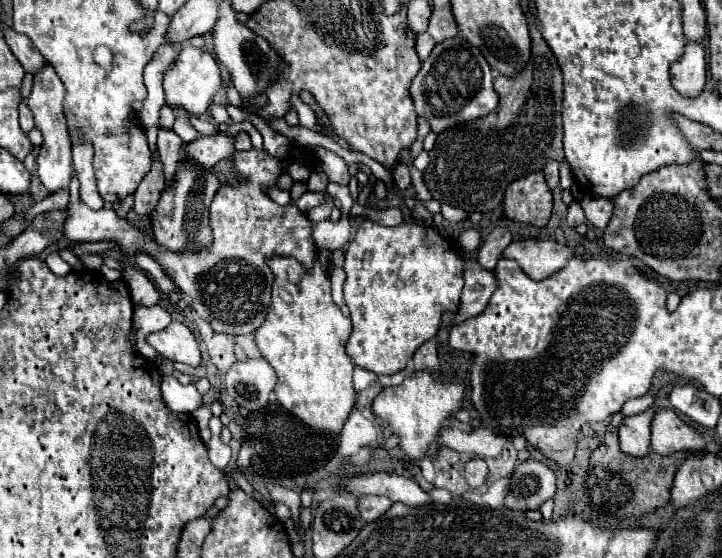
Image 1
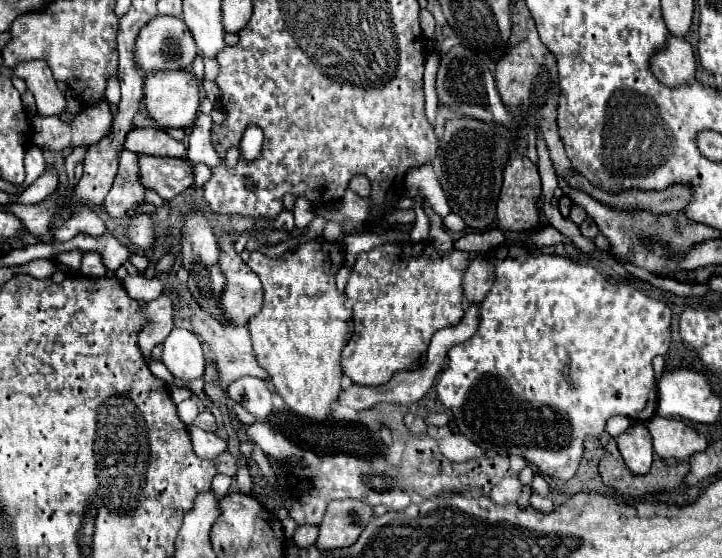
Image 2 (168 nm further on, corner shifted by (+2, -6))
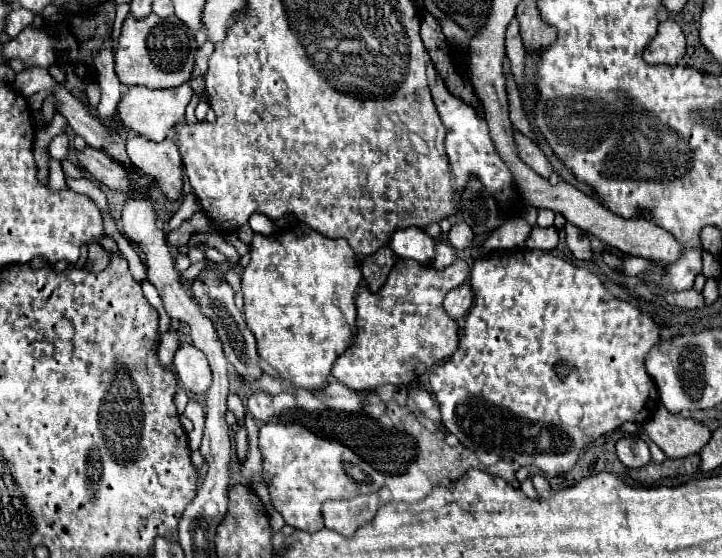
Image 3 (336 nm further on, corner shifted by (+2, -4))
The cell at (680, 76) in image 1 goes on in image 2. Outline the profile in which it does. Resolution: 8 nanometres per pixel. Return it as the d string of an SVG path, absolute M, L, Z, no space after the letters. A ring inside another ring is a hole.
M671 36L667 40L665 50L659 52L651 62L653 62L651 68L653 68L655 78L669 88L689 84L695 80L697 60L687 40Z

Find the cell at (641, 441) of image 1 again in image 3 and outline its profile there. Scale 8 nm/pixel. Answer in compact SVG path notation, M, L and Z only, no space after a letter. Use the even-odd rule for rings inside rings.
M621 438L617 444L617 456L619 460L627 466L627 468L641 468L645 466L651 456L649 456L649 448L643 440L633 440L633 438Z

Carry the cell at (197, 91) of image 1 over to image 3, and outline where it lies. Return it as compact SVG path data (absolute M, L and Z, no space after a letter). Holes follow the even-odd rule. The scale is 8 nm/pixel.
M181 84L171 90L147 90L143 86L127 86L117 104L117 118L131 134L145 136L147 140L153 140L153 142L161 142L165 140L167 130L171 130L177 122L185 118L185 108L191 96L193 96L193 90L189 84Z

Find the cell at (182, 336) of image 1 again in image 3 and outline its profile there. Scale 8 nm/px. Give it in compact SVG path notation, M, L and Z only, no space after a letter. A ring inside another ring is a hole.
M181 344L175 358L173 368L177 378L183 382L183 388L193 394L205 394L211 386L211 368L207 364L205 354L191 344Z

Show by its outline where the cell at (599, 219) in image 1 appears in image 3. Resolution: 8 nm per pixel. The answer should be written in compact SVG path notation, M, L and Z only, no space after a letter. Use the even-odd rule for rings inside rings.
M565 224L565 240L575 260L591 260L591 244L583 230L573 224Z

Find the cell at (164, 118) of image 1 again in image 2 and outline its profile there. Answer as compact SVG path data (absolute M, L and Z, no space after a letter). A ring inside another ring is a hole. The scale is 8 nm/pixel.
M133 128L125 138L125 150L135 154L151 156L175 156L183 158L187 148L183 142L177 142L161 128Z

